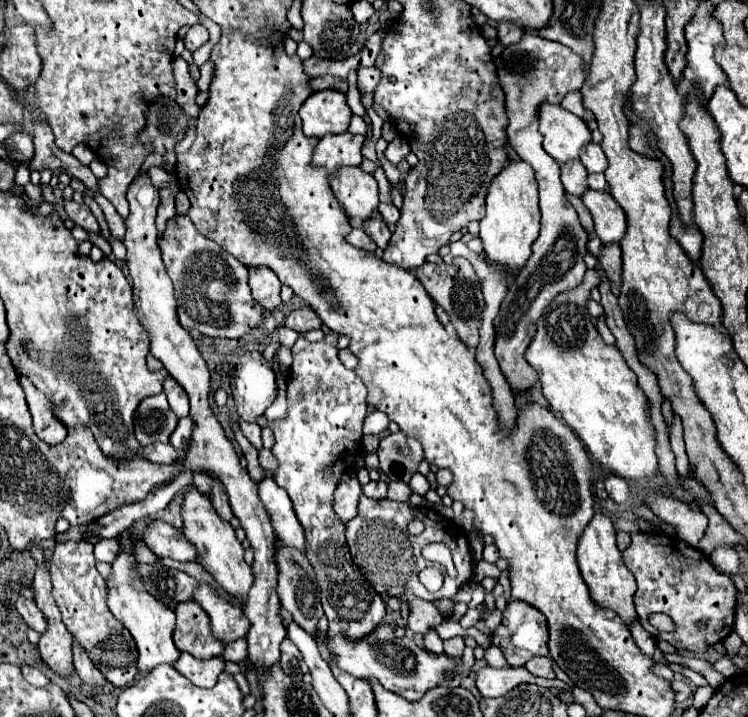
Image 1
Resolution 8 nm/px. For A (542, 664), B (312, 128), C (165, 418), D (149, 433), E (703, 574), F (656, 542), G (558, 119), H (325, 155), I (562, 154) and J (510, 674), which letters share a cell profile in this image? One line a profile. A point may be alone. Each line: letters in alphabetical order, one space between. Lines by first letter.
A
B
C D
E F
G I
H
J

